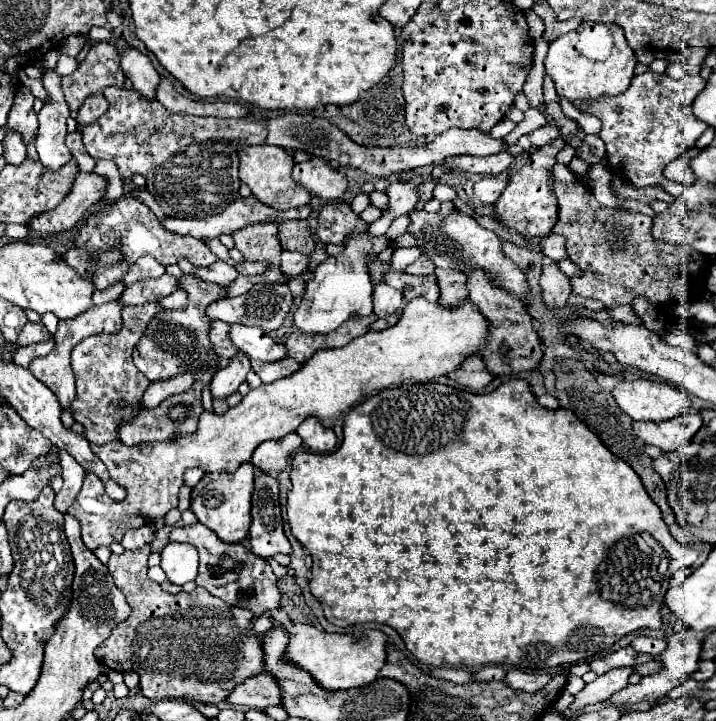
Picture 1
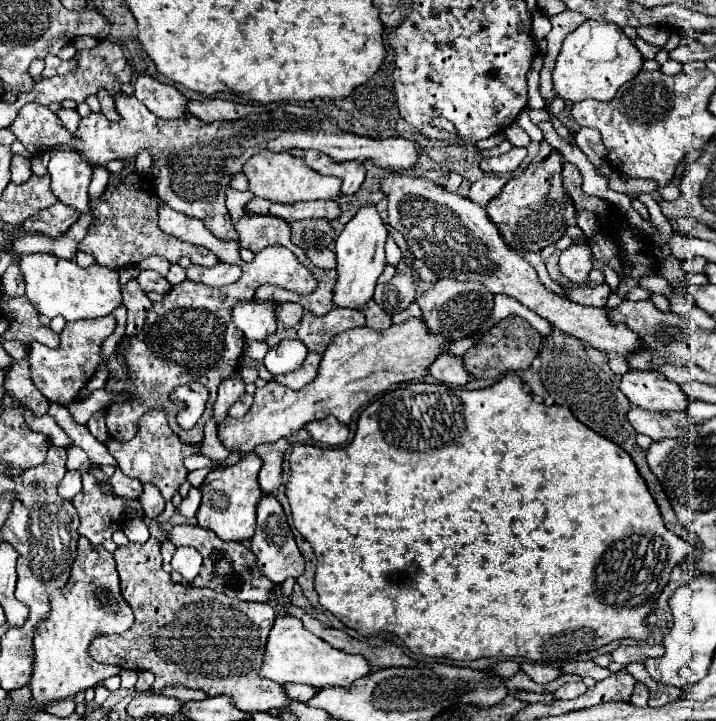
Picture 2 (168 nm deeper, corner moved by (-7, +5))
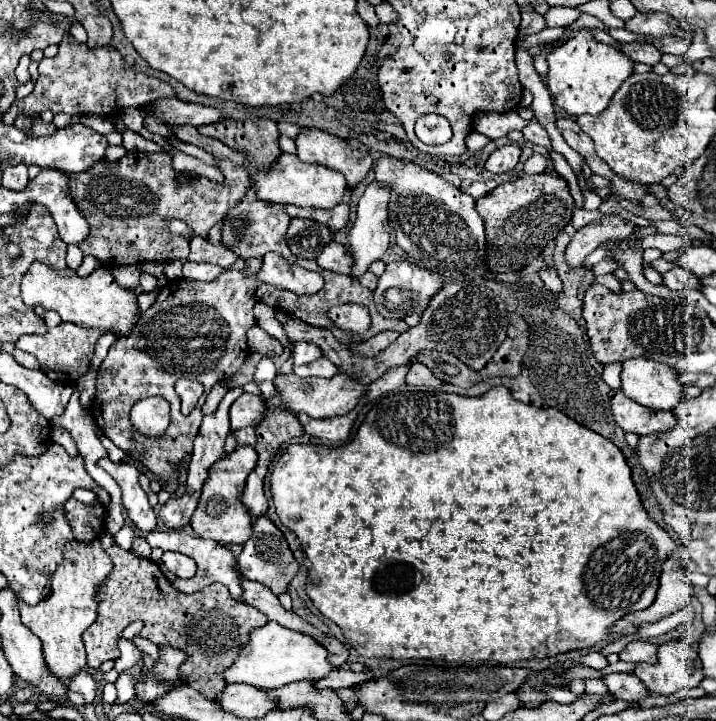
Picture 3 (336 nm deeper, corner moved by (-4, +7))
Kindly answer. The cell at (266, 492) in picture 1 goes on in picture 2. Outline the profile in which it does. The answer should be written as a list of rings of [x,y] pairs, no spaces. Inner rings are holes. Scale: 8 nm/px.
[[[263,495],[263,499],[257,505],[257,531],[251,537],[251,551],[259,561],[259,571],[261,575],[265,575],[267,579],[271,579],[271,583],[281,585],[283,581],[287,581],[289,577],[297,579],[303,575],[305,565],[303,565],[303,557],[295,545],[293,533],[287,525],[287,517],[279,505],[279,501],[273,495]]]

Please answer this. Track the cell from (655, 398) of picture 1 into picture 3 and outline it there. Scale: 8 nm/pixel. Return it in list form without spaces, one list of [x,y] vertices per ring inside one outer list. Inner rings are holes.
[[[644,357],[622,363],[622,387],[632,401],[660,411],[672,411],[682,397],[682,387],[674,369]]]

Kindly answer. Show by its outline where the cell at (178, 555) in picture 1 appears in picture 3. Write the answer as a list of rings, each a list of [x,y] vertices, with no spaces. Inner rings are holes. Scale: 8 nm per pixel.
[[[164,551],[162,561],[164,561],[164,565],[166,565],[176,577],[190,579],[190,577],[194,577],[194,573],[196,573],[196,563],[194,563],[194,559],[188,557],[188,555],[184,555],[184,553]]]

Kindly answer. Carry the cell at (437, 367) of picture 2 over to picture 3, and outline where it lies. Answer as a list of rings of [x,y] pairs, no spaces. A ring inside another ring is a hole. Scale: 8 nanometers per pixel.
[[[424,363],[410,365],[410,371],[406,375],[406,383],[410,383],[410,385],[426,385],[426,387],[432,387],[432,389],[442,389],[442,385],[444,385],[444,381],[434,377],[432,371]]]

